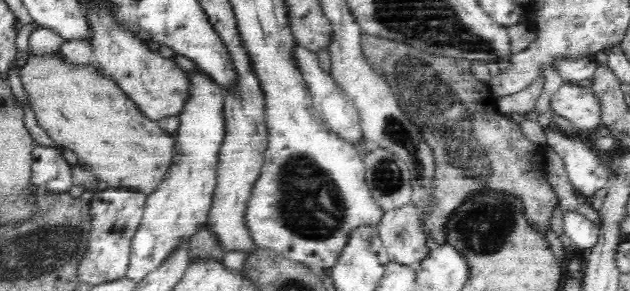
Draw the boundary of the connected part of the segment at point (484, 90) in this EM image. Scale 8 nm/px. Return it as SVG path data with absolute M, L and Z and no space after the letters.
M363 34L361 46L366 61L377 74L389 85L398 103L405 111L406 117L422 129L426 143L433 149L436 161L436 178L434 178L434 210L426 222L425 228L437 245L445 245L448 238L446 224L454 212L474 194L494 192L517 198L523 206L526 222L540 234L550 230L552 212L558 204L558 197L548 183L545 170L545 154L541 146L533 144L522 134L518 123L502 116L496 108L496 97L489 86L478 82L471 74L471 61L452 57L429 56L414 50L406 44L393 42L384 38Z

